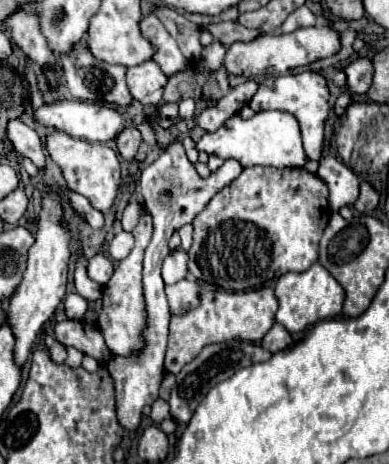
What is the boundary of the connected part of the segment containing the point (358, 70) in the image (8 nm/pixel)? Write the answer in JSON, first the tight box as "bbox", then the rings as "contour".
{"bbox":[345,57,373,95],"contour":[[[357,57],[353,63],[349,63],[345,69],[347,75],[347,91],[353,95],[363,95],[369,91],[373,81],[373,61]]]}

